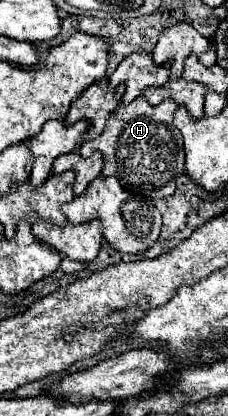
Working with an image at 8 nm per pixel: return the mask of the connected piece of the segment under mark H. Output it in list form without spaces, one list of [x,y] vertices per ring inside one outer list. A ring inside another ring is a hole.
[[[137,97],[127,107],[117,107],[103,131],[103,135],[81,145],[81,155],[89,157],[93,151],[103,153],[103,171],[101,175],[120,174],[119,180],[131,193],[147,197],[167,197],[175,193],[177,177],[185,173],[185,153],[183,153],[183,135],[173,127],[175,101],[163,101],[163,107],[153,107],[145,97]]]

